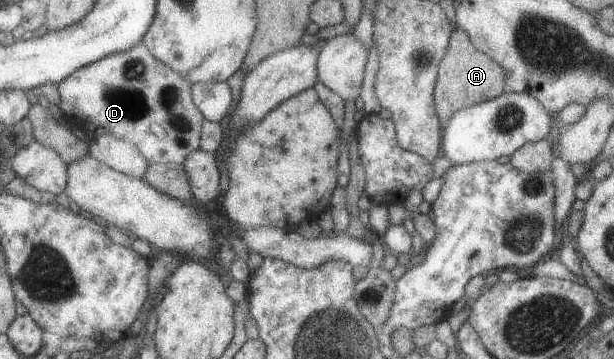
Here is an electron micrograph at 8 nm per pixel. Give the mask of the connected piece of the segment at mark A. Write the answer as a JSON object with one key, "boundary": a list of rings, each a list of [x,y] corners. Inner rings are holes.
{"boundary":[[[457,27],[451,35],[451,48],[439,69],[439,79],[435,89],[436,109],[443,127],[460,111],[502,97],[507,92],[507,73],[504,66],[494,61],[487,53],[476,49],[470,35]]]}

